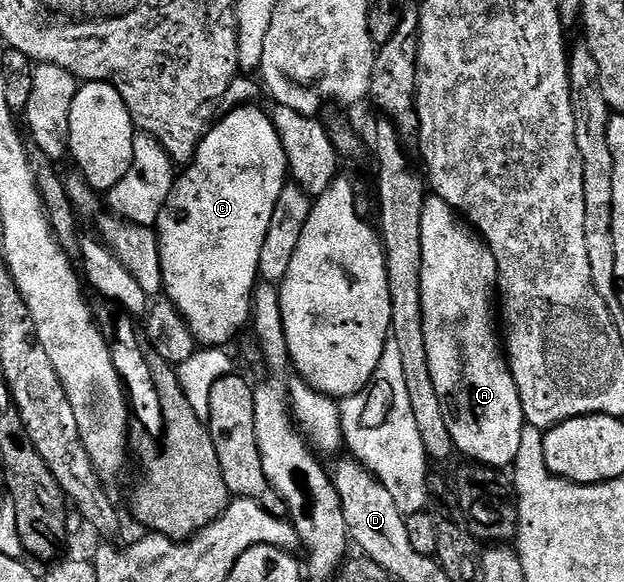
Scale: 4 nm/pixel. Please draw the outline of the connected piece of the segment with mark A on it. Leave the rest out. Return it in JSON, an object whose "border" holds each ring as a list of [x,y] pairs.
{"border":[[[435,196],[424,199],[421,230],[421,302],[426,353],[434,391],[441,401],[442,416],[452,437],[452,445],[468,457],[465,459],[481,466],[511,467],[518,456],[526,423],[518,384],[514,384],[508,359],[502,353],[501,339],[500,342],[496,339],[496,330],[492,327],[492,290],[494,294],[498,286],[494,252],[453,206]]]}

